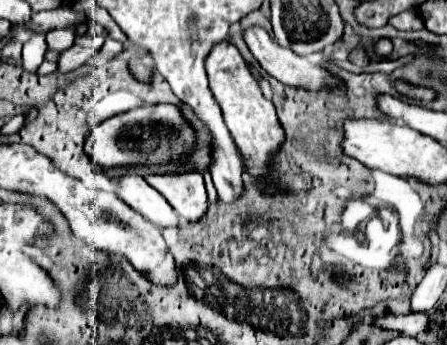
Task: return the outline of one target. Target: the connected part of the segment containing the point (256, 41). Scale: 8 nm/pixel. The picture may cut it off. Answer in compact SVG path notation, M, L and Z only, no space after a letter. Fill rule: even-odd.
M258 26L248 28L248 30L244 32L244 40L246 40L250 52L254 54L254 58L260 62L260 66L262 66L270 76L274 76L276 80L280 80L282 84L288 84L288 86L292 86L292 88L302 88L302 90L308 90L308 92L320 92L320 90L326 90L326 92L338 92L338 90L342 90L342 92L346 92L344 80L340 80L336 74L332 74L332 72L326 70L324 66L310 62L310 58L302 58L302 56L298 56L298 54L292 54L292 50L278 46L278 44L268 36L268 32L266 32L264 28L258 28Z

